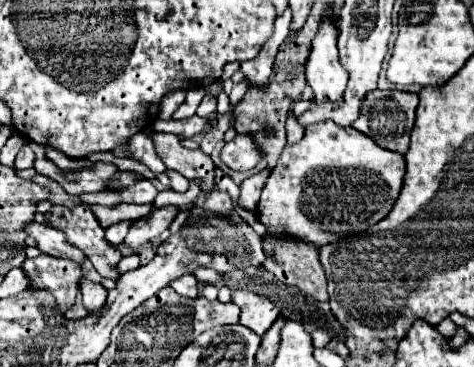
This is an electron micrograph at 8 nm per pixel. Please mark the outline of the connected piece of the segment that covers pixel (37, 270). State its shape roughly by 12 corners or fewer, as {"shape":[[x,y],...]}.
{"shape":[[41,253],[25,259],[31,287],[55,295],[61,313],[81,281],[75,261]]}

